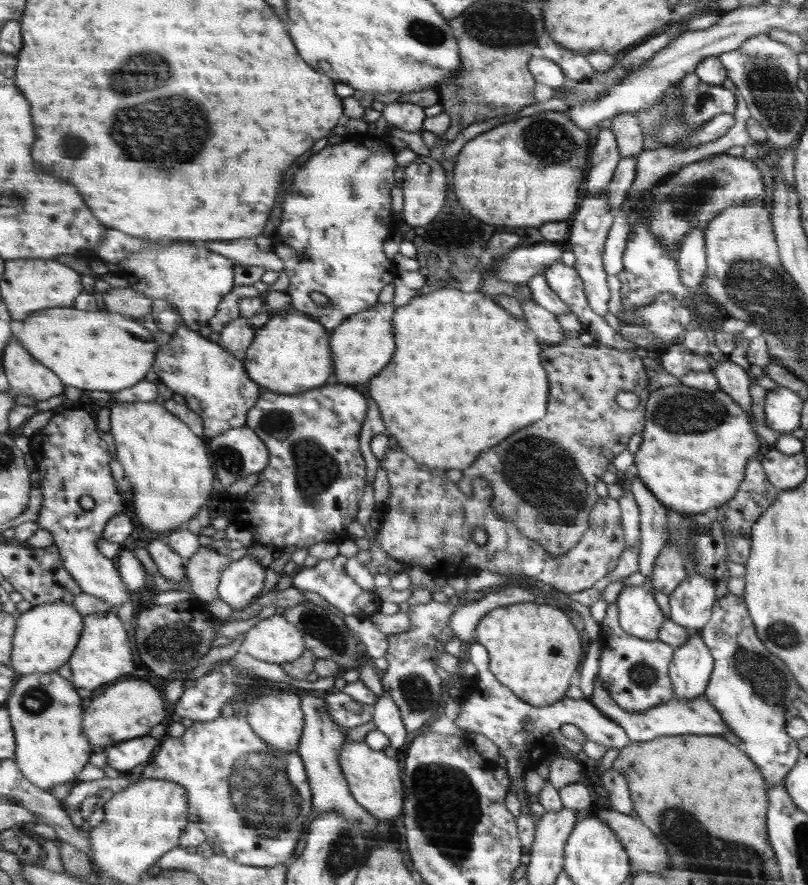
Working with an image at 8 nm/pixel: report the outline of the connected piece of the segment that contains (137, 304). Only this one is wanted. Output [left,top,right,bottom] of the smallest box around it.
[104,286,152,318]

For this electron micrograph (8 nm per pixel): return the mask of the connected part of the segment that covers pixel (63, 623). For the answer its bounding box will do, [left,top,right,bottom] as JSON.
[12,601,85,677]

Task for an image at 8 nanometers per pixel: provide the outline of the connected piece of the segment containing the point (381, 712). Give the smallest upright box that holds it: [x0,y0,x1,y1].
[373,693,407,749]

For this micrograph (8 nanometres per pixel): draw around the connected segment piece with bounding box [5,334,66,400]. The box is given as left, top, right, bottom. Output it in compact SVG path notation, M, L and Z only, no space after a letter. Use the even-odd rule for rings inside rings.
M16 334L7 347L5 364L11 390L16 394L48 400L64 394L66 390L62 378L52 368L36 360Z

